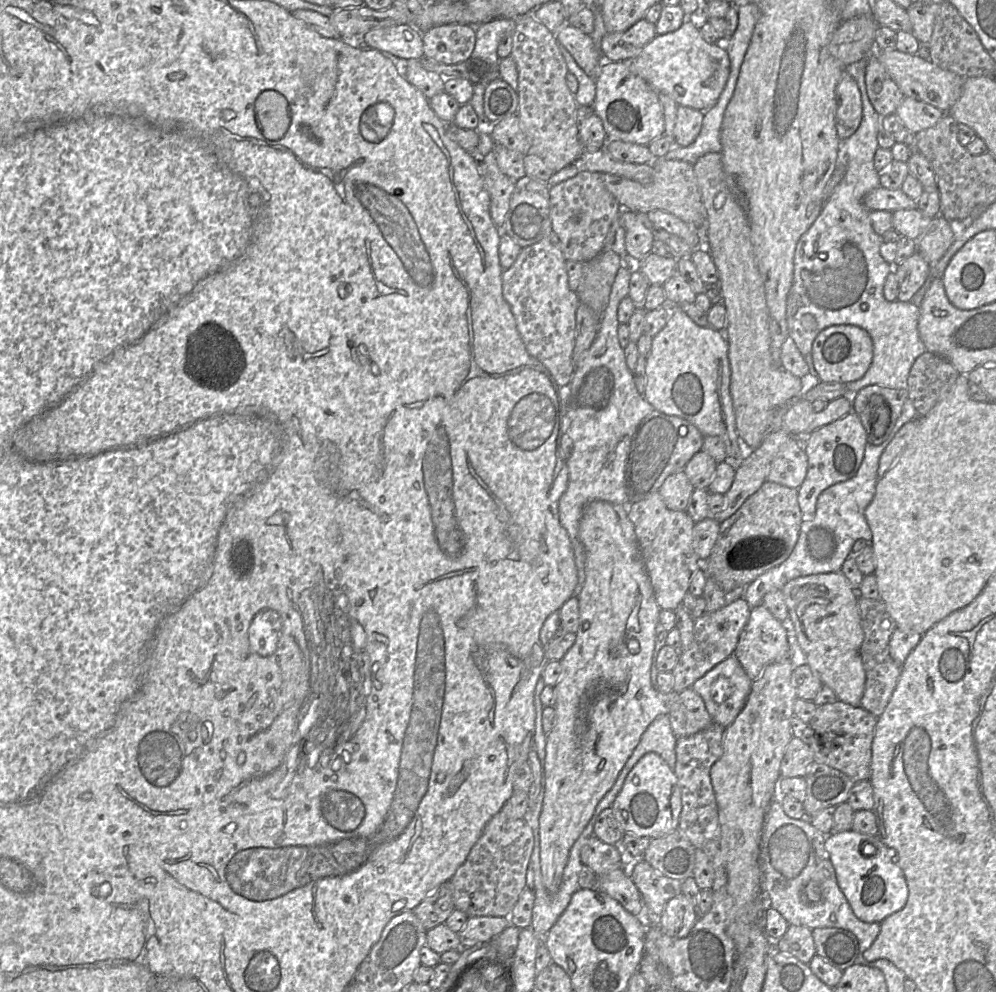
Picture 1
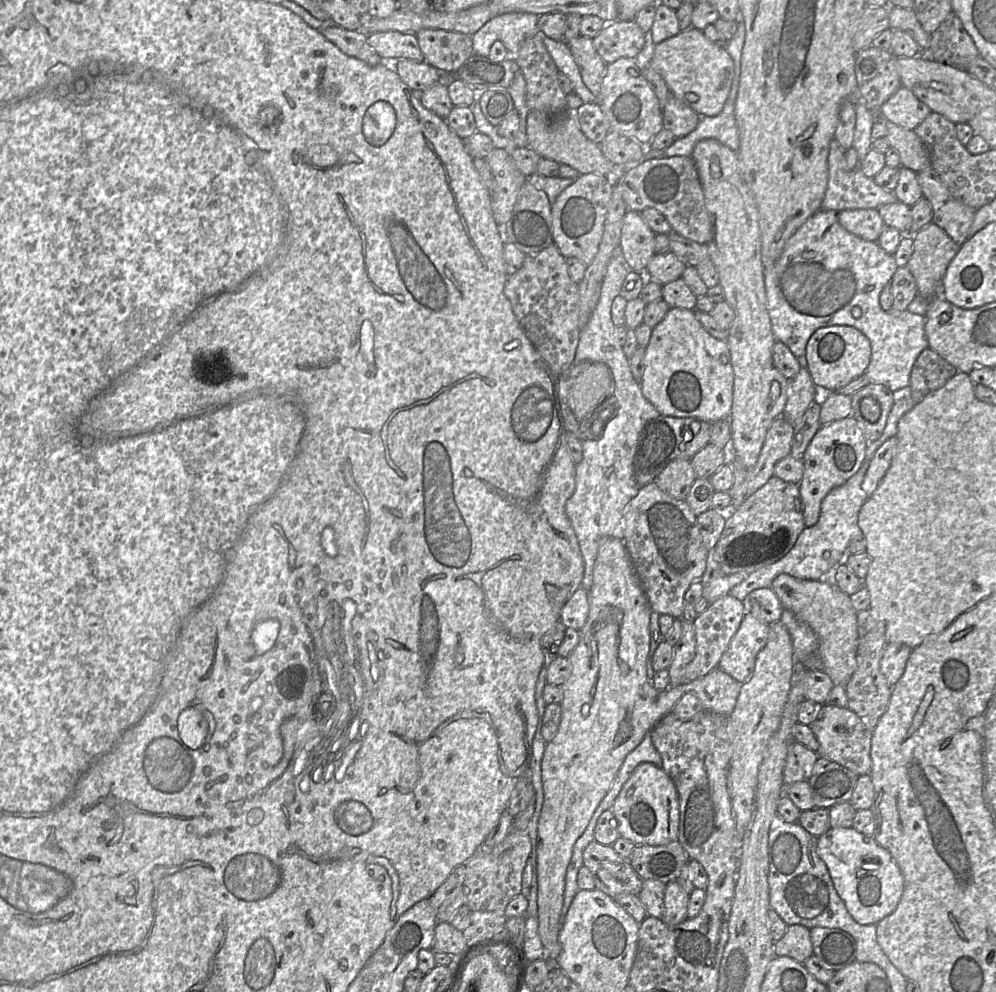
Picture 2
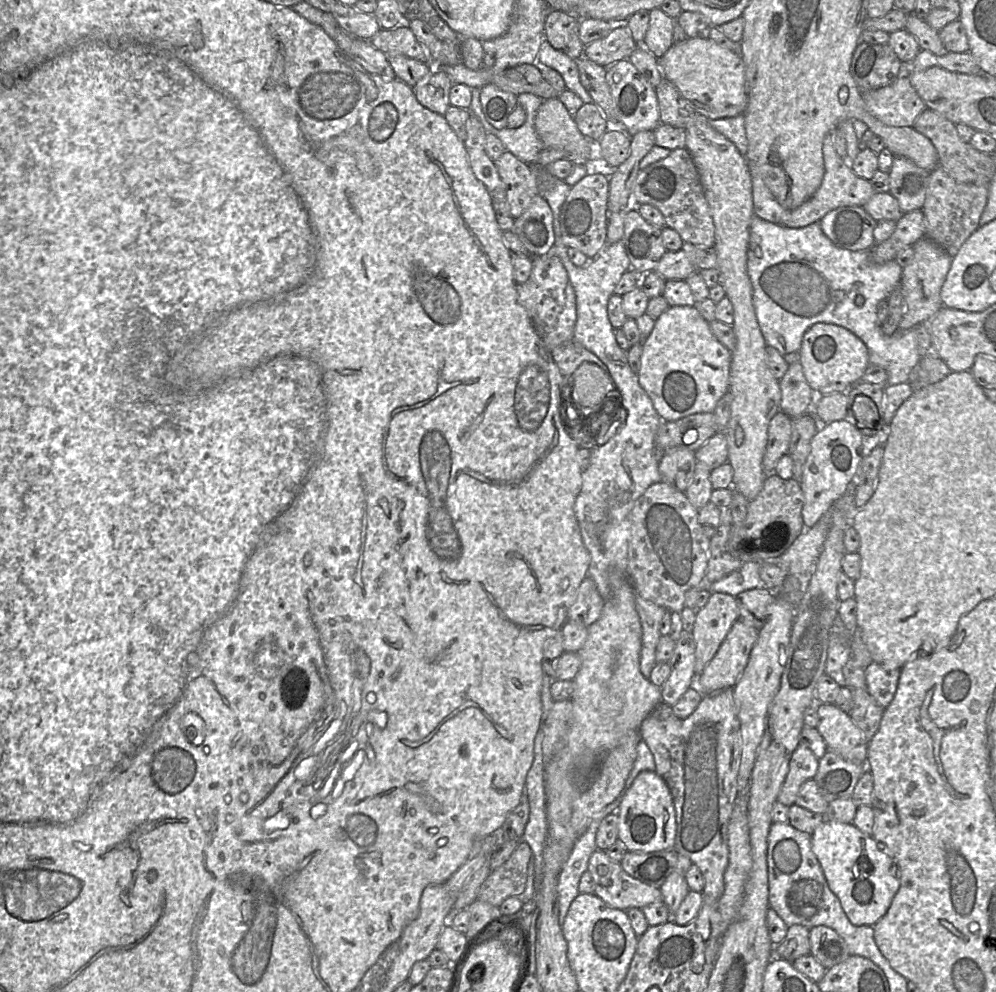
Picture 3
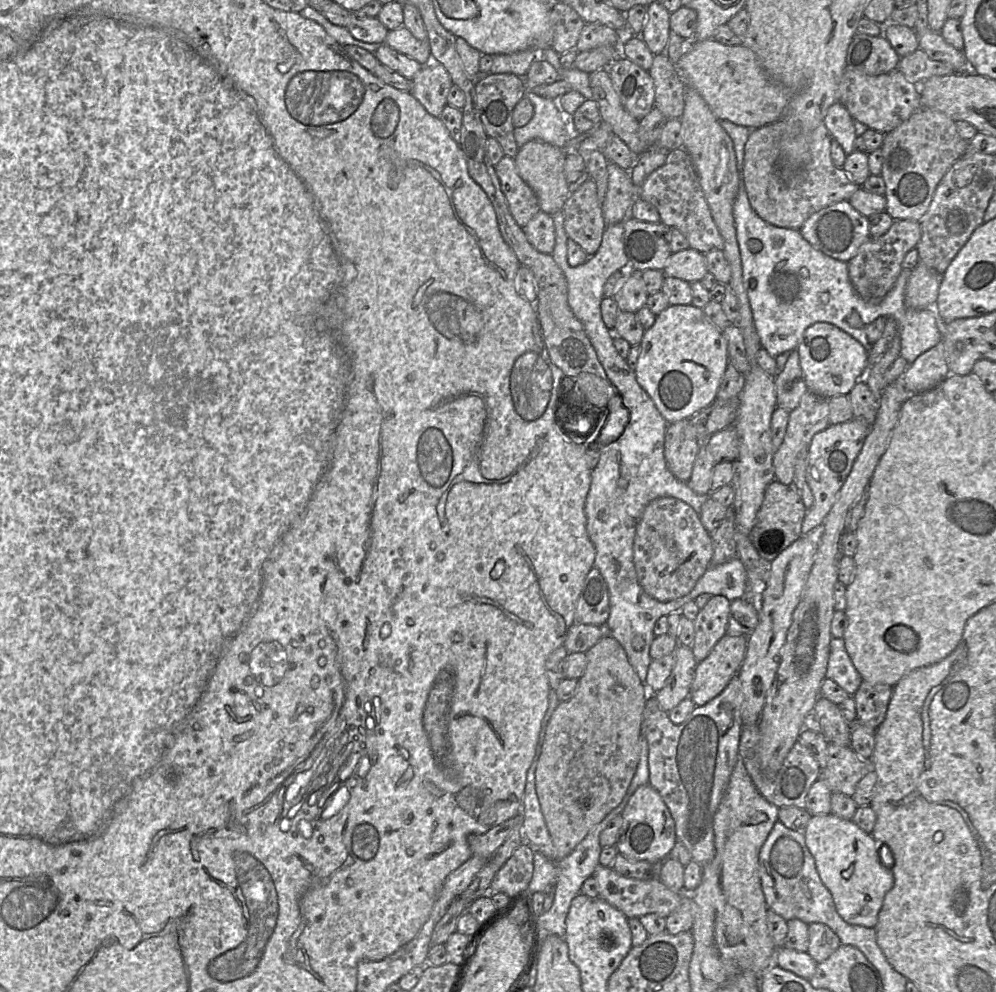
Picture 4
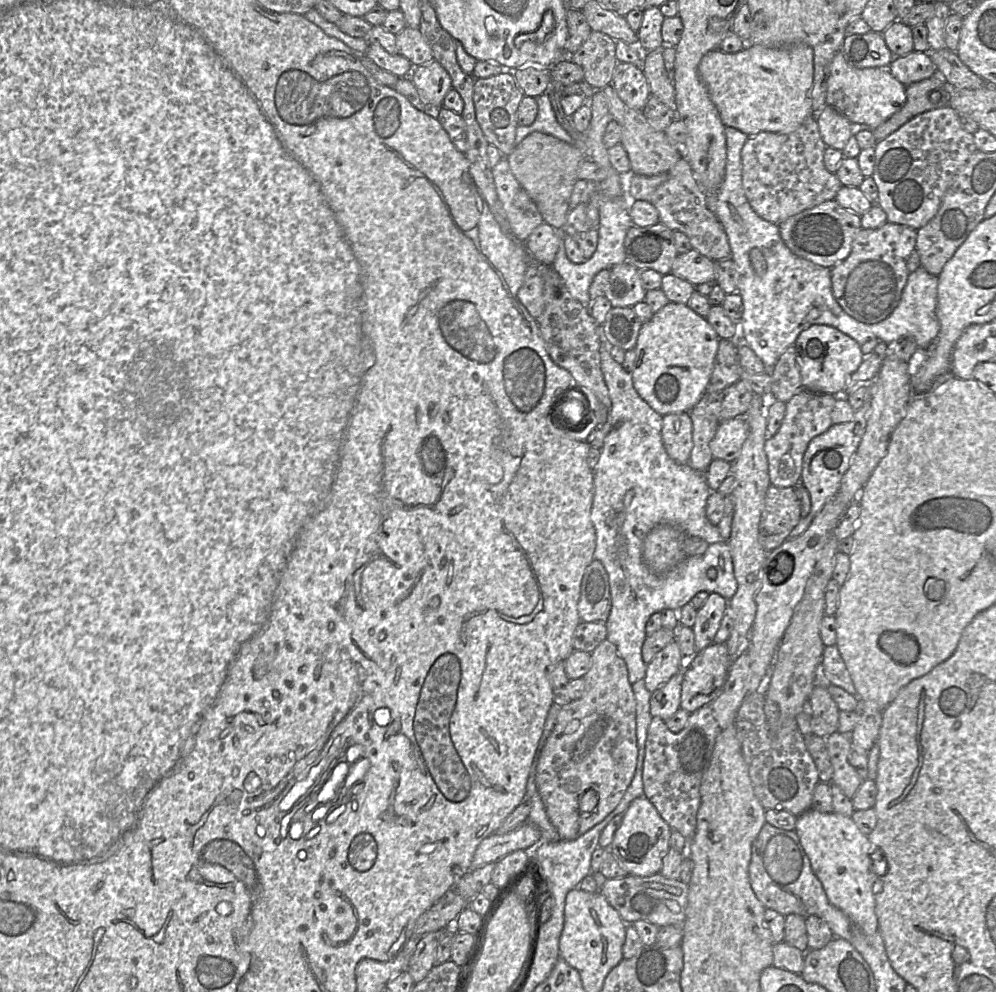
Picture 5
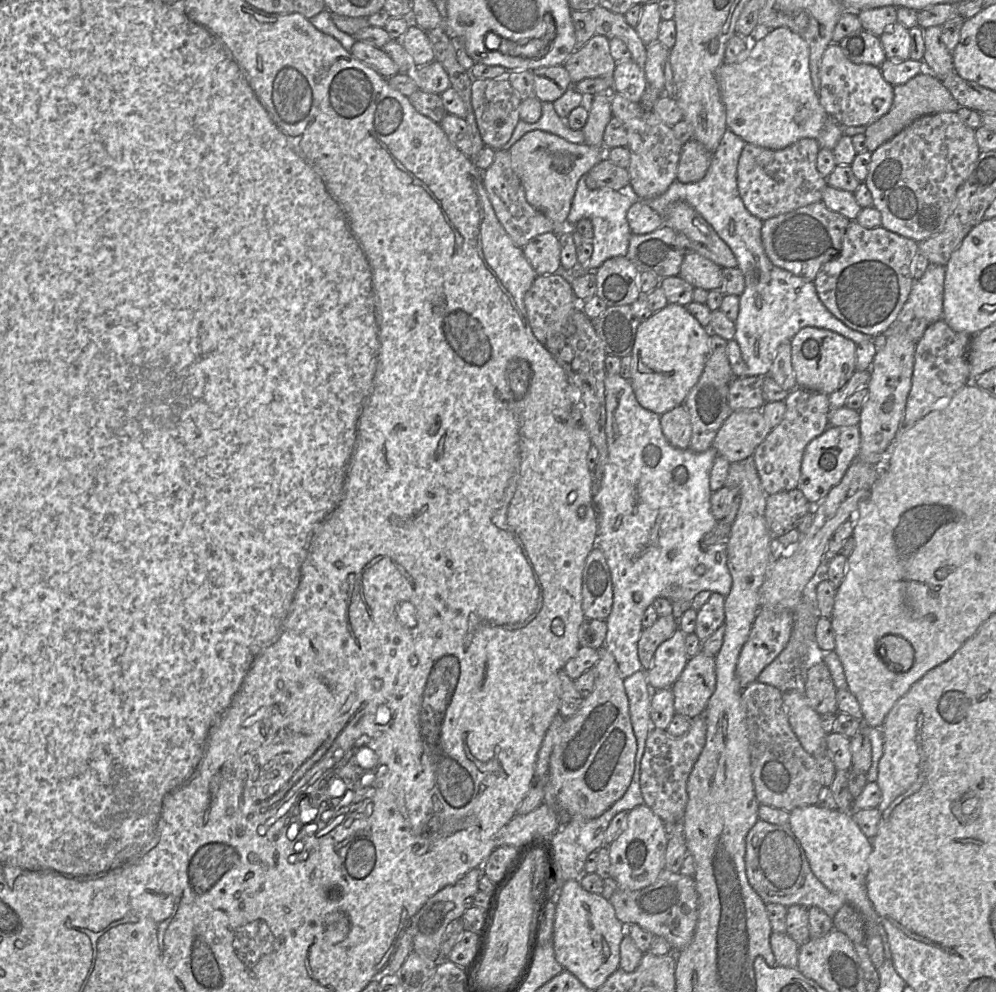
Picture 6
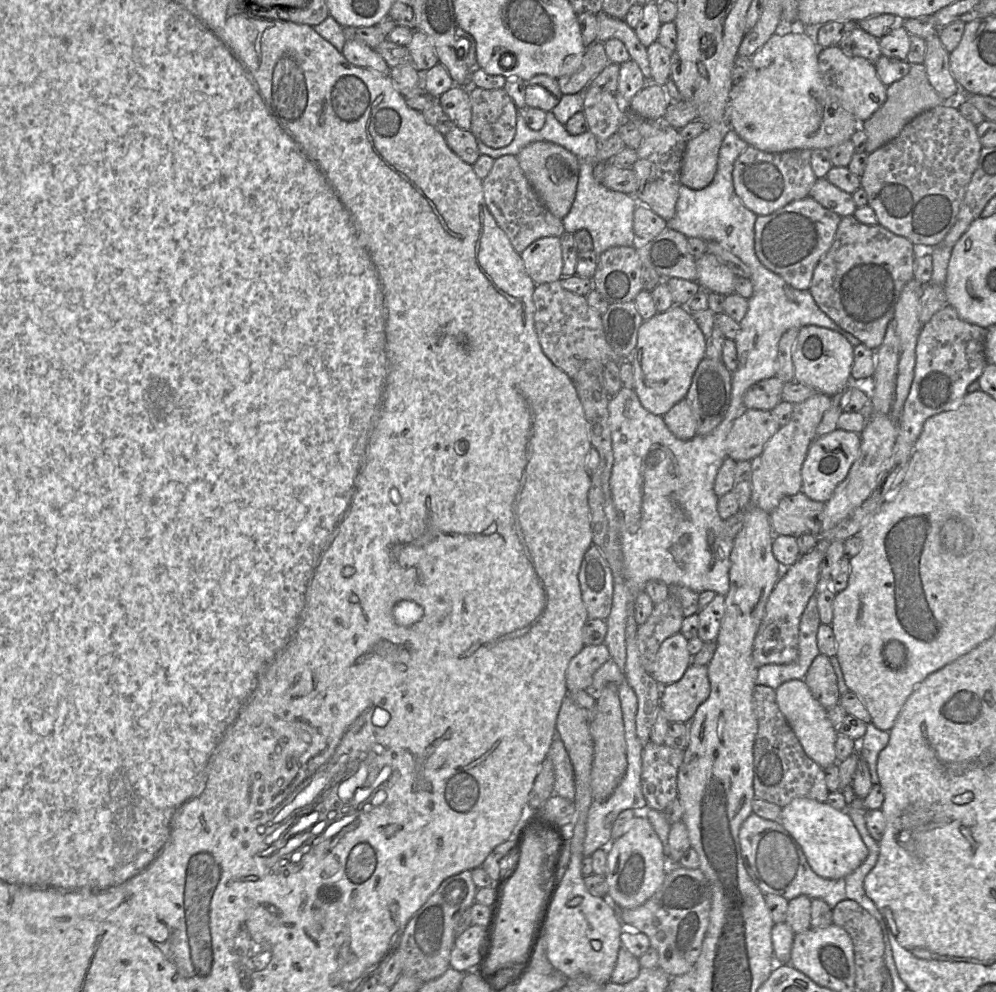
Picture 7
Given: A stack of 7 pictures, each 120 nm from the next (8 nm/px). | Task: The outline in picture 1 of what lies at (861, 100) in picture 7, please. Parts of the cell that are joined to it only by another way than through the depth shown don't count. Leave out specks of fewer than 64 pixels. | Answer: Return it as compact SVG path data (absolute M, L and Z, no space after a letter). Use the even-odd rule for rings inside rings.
M904 97L895 114L910 131L918 133L934 126L945 112L913 97Z

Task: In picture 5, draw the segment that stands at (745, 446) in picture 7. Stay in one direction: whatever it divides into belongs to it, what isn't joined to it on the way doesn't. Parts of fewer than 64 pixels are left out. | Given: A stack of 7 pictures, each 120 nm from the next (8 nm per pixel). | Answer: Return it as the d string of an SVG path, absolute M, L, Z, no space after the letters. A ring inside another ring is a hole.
M736 417L720 422L715 436L710 442L714 459L733 463L747 439L749 426L744 417Z

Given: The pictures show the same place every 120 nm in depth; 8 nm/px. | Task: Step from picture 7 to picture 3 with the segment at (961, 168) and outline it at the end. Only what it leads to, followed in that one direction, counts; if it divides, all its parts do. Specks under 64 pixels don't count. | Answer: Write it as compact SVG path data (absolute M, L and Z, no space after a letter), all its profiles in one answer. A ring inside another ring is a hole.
M894 157L889 173L890 193L904 213L922 210L930 173L908 158Z

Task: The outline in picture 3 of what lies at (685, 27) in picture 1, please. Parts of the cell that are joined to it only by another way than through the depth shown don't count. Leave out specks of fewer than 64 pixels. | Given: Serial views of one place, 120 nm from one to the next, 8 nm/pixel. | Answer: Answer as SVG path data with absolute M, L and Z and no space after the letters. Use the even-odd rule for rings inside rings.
M707 36L687 37L680 43L673 43L667 52L658 59L663 76L689 101L695 111L707 119L734 117L744 114L747 105L745 89L745 65L741 55L721 47Z

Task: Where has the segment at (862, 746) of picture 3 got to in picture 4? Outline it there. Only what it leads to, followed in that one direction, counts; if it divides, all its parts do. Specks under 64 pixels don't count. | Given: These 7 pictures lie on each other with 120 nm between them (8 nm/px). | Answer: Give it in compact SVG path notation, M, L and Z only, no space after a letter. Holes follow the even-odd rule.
M819 697L813 711L818 716L821 733L828 743L850 746L851 724L844 719L838 704L824 697Z

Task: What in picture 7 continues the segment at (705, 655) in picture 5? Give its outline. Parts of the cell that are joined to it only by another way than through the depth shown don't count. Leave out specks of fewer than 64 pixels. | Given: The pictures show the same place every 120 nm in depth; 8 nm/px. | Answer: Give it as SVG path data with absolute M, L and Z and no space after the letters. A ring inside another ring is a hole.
M691 663L679 680L662 687L660 707L670 723L689 723L709 693L707 665Z

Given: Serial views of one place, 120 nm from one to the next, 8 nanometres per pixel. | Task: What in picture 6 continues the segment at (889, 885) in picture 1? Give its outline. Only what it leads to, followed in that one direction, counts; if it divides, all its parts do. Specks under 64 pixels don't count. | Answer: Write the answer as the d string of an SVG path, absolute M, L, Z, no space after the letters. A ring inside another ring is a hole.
M817 804L797 807L789 812L788 826L800 841L815 877L830 892L841 896L862 915L866 927L868 954L873 966L878 969L885 960L879 935L880 920L866 891L872 843L854 820L853 811L826 809Z

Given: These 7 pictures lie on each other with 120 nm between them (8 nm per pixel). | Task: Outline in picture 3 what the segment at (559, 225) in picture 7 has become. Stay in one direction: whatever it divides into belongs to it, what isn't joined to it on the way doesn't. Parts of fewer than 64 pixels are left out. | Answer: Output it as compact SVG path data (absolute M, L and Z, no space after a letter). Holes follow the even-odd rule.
M509 151L504 152L494 163L505 184L510 213L515 219L539 194L535 167L519 160Z

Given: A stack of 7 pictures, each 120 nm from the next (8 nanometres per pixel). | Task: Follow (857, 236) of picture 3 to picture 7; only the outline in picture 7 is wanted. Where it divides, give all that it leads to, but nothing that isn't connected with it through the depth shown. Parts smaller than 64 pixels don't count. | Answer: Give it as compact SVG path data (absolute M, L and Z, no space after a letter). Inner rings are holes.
M807 196L765 216L757 216L754 248L760 262L797 290L808 290L815 267L830 249L842 217Z

